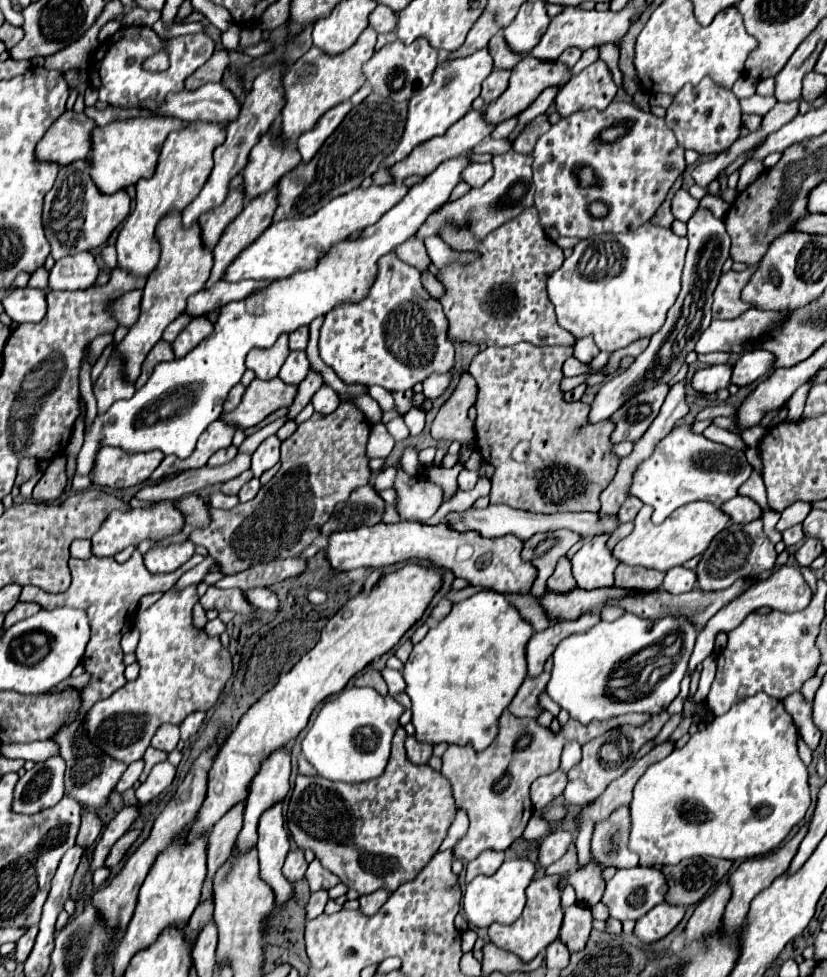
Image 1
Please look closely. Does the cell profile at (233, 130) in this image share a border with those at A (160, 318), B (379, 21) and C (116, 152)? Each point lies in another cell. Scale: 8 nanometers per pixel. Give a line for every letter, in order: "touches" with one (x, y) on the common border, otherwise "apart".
A: touches (183, 225)
B: apart
C: apart

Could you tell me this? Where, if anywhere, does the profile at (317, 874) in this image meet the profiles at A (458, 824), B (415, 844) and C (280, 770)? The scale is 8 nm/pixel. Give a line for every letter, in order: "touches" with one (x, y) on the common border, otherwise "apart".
A: apart
B: touches (328, 869)
C: apart

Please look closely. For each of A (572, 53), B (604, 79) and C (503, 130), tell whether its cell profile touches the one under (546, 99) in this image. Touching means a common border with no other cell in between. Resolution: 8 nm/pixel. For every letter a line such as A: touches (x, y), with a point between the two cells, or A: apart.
A: apart
B: touches (556, 94)
C: touches (515, 127)

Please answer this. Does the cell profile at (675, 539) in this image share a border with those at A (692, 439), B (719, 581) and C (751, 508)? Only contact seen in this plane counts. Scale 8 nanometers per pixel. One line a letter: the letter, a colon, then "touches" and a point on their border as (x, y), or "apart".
A: touches (677, 508)
B: touches (715, 536)
C: touches (726, 513)

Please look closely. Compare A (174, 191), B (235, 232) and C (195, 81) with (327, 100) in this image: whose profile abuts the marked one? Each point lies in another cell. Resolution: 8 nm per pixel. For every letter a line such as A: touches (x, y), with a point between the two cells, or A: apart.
A: apart
B: apart
C: apart

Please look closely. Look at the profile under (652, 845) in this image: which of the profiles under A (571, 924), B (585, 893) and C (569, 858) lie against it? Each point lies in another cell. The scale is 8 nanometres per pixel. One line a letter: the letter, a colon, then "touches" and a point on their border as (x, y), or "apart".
A: apart
B: apart
C: apart

